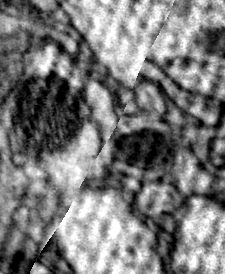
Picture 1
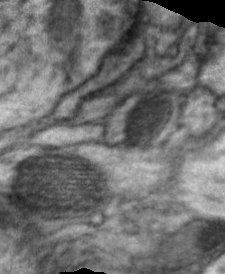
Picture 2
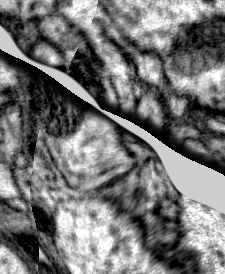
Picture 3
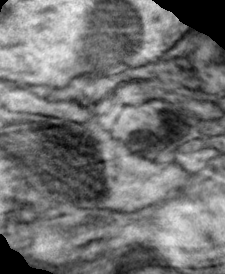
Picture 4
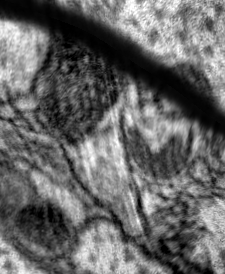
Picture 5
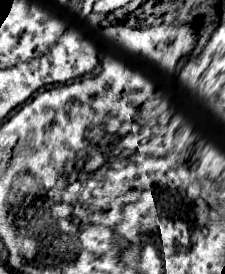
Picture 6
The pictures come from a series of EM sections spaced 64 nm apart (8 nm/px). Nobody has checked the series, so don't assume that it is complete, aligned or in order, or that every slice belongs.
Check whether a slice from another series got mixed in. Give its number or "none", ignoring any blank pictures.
6

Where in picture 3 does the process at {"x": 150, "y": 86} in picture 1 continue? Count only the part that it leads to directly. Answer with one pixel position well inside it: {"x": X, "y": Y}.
{"x": 149, "y": 111}

